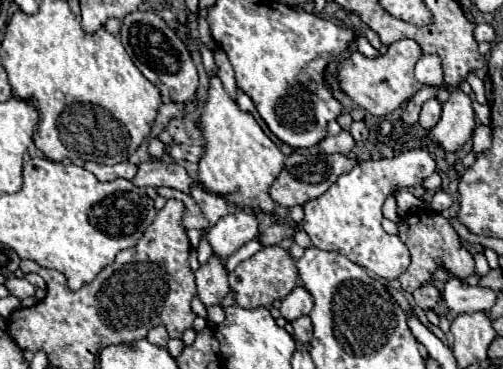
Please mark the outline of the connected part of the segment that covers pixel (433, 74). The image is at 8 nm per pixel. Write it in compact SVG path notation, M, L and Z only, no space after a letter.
M423 54L415 65L415 78L422 85L441 87L443 85L441 58L435 58L431 54Z

